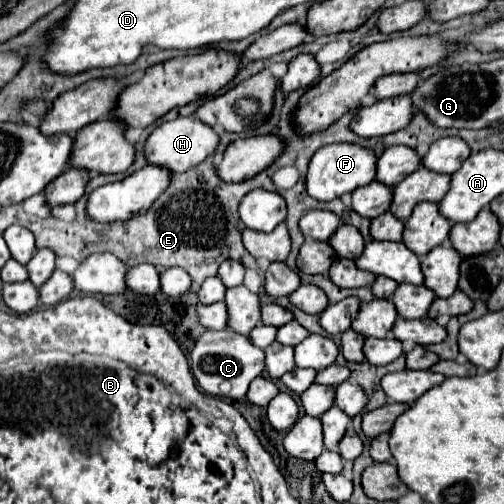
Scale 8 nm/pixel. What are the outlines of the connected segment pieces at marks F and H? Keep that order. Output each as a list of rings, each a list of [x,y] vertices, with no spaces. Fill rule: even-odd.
[[[357,144],[323,146],[321,150],[317,150],[313,154],[313,158],[309,162],[309,170],[305,176],[305,190],[311,198],[315,198],[319,202],[335,200],[335,198],[343,196],[345,192],[353,192],[355,188],[373,182],[375,164],[377,164],[377,158],[375,158],[373,150],[369,150],[369,148],[361,148]]]
[[[187,116],[187,118],[177,118],[171,122],[163,122],[159,124],[147,138],[145,142],[145,158],[149,164],[159,166],[159,168],[167,168],[171,172],[185,172],[197,164],[203,162],[203,158],[207,158],[219,144],[219,134],[211,128],[205,126],[201,120]]]

